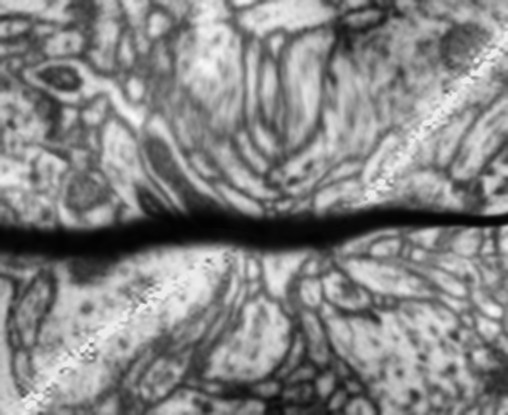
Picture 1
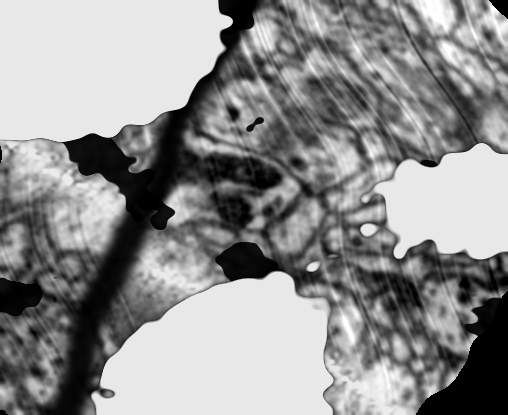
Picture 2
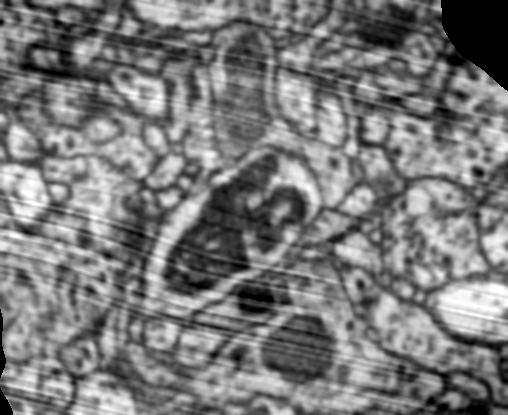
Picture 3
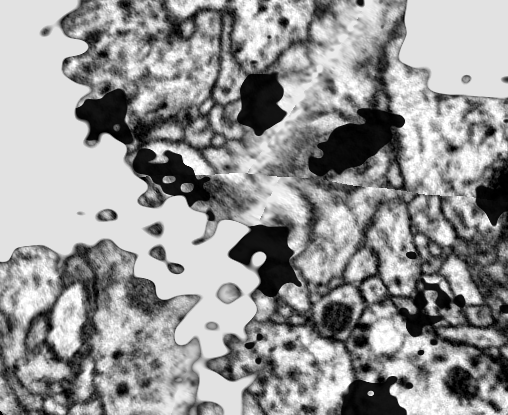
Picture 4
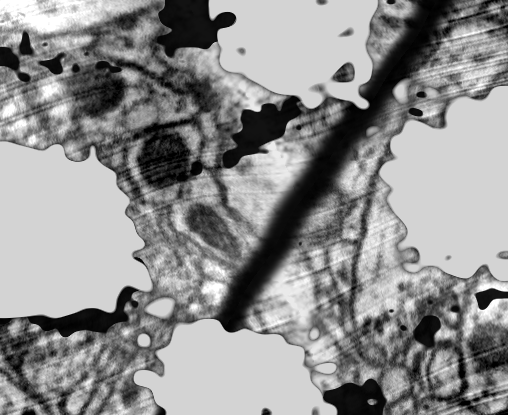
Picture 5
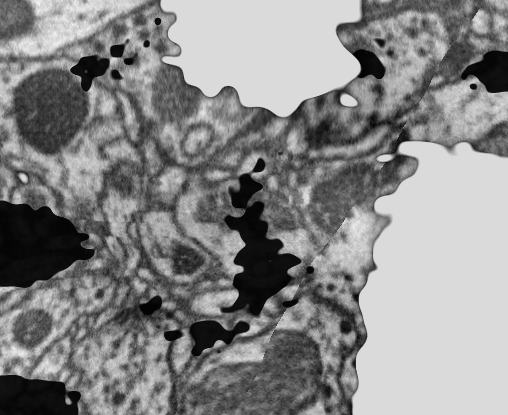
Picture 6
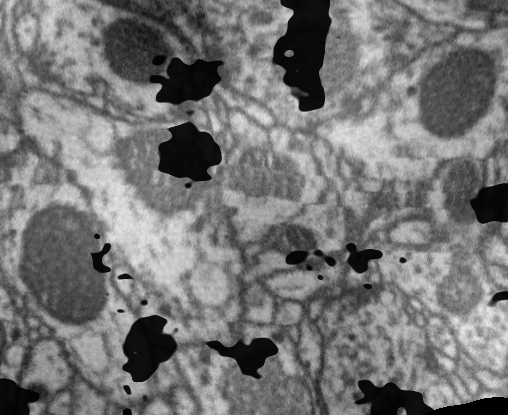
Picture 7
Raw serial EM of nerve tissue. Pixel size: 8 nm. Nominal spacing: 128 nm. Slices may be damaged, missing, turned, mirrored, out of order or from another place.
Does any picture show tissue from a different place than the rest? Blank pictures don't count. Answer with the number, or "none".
none

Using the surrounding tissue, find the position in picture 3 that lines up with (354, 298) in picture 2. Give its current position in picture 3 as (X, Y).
(431, 167)

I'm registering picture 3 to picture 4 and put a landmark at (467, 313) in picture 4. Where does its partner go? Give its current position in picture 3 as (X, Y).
(404, 53)

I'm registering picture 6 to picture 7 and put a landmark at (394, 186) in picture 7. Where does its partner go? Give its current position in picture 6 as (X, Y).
(97, 213)

